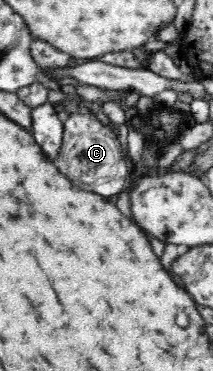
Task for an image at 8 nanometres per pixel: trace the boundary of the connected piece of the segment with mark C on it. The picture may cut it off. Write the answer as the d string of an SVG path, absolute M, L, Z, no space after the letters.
M80 105L78 109L76 109L75 113L72 113L68 115L67 119L63 121L63 139L62 139L62 145L59 151L59 156L57 157L55 164L56 167L66 176L68 179L71 179L71 182L76 185L79 189L82 189L83 191L88 191L90 193L94 193L100 196L103 196L104 198L108 198L110 196L116 196L119 195L122 192L122 189L126 187L126 179L128 179L130 172L130 167L128 167L128 161L126 161L126 156L124 156L124 151L122 151L122 143L120 143L120 139L118 139L118 135L114 133L113 129L111 127L108 127L104 125L105 123L102 122L98 116L94 115L92 113L92 109L88 109L86 106Z

